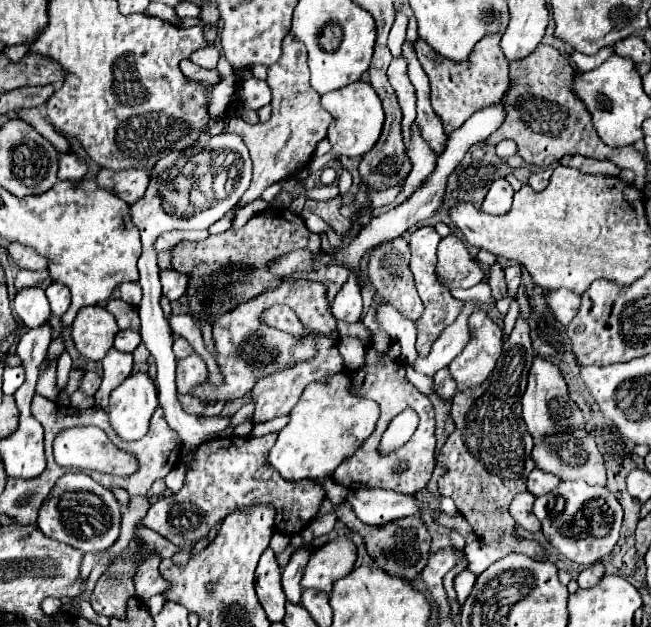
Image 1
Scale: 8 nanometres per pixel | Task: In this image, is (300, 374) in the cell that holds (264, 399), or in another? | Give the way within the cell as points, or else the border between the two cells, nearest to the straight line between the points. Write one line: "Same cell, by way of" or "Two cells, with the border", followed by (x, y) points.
Same cell, by way of (285, 381)

